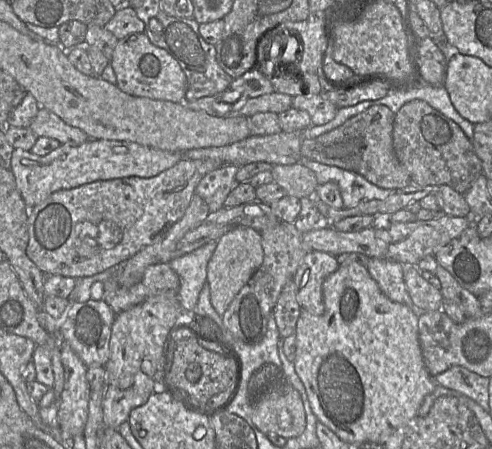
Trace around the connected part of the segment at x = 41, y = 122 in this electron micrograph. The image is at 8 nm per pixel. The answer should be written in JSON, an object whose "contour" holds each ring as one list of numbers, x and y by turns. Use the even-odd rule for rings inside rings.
{"contour":[[40,107,29,129,37,137,57,140,61,145,79,146,89,140,82,130,70,126,51,111]]}

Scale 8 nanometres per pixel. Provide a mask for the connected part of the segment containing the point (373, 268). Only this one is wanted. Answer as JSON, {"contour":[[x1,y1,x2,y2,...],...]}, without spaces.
{"contour":[[369,258,367,269,388,299,407,305,418,316,426,312,413,304,404,282,404,266,400,262,388,258]]}

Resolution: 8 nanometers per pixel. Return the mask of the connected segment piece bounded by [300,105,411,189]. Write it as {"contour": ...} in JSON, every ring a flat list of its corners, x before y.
{"contour":[[372,105,331,131,313,139,302,139,301,158,358,173,380,188,404,188,411,178,394,152,393,122,394,113,387,106]]}

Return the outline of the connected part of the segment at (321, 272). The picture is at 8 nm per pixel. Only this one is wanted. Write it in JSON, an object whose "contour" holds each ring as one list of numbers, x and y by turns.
{"contour":[[312,250,304,256,293,277,302,310,313,315,324,313,322,285,338,267,336,257,326,252]]}

